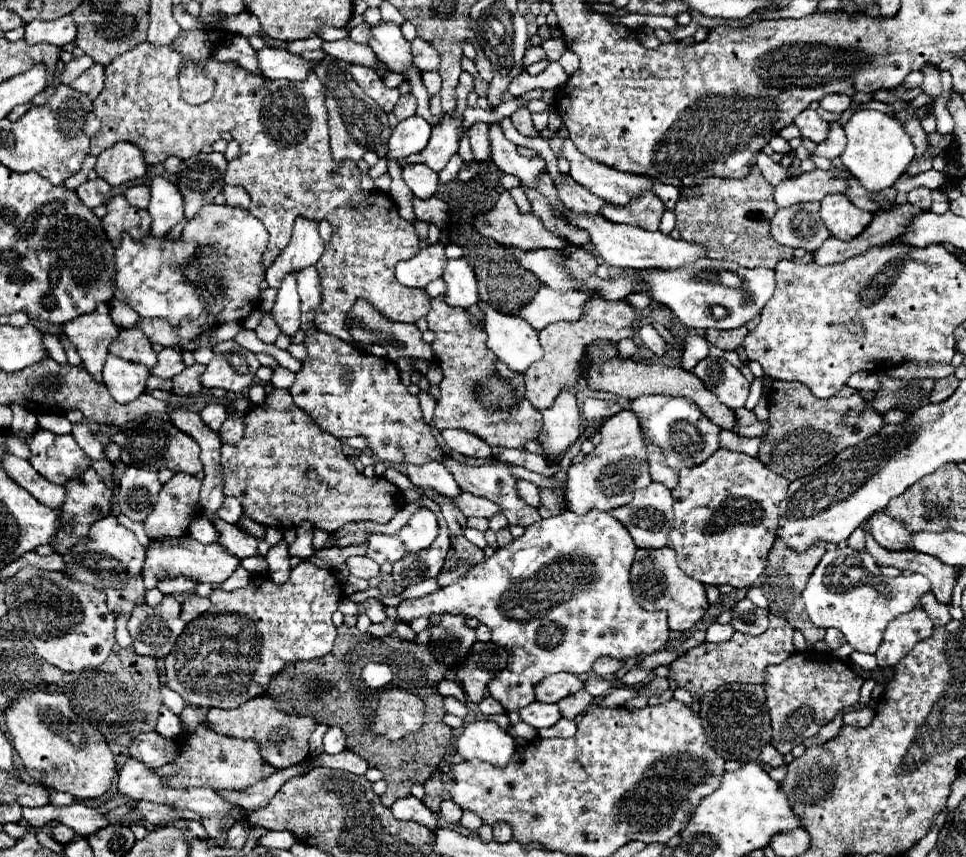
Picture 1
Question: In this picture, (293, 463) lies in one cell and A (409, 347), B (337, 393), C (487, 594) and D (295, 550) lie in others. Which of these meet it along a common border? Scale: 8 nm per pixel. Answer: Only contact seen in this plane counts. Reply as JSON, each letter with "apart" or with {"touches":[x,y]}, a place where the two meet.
{"A":"apart","B":{"touches":[311,417]},"C":"apart","D":{"touches":[306,521]}}

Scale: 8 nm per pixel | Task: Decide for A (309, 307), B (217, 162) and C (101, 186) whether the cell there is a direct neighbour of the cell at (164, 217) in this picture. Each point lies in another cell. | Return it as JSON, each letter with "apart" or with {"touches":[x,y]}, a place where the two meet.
{"A":"apart","B":{"touches":[182,197]},"C":"apart"}

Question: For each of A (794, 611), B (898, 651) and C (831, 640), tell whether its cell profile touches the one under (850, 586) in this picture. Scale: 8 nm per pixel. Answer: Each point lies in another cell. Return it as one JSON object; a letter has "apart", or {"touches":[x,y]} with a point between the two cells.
{"A":{"touches":[804,602]},"B":{"touches":[890,622]},"C":{"touches":[839,630]}}

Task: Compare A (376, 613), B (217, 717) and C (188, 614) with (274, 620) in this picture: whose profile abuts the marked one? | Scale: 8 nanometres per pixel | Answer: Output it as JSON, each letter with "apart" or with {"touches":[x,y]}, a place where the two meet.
{"A":{"touches":[369,598]},"B":{"touches":[237,705]},"C":{"touches":[204,612]}}

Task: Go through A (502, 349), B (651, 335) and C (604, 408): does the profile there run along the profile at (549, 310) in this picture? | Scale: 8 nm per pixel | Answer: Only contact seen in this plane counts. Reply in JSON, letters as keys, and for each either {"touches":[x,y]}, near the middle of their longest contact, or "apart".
{"A":{"touches":[527,322]},"B":"apart","C":"apart"}

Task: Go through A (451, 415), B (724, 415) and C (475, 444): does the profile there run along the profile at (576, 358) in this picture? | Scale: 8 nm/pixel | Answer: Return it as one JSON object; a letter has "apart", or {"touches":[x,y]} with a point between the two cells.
{"A":{"touches":[532,405]},"B":{"touches":[585,376]},"C":"apart"}

